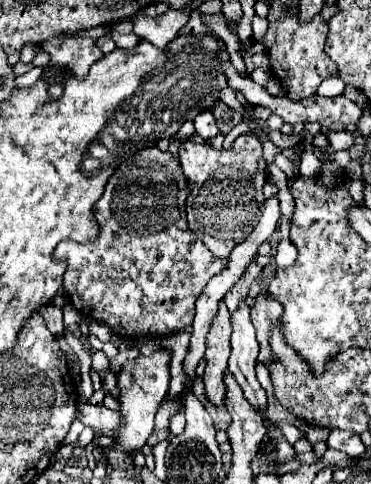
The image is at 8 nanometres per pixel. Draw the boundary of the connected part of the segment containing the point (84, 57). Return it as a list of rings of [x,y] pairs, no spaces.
[[[68,37],[68,39],[48,39],[44,41],[44,51],[50,53],[50,67],[70,69],[78,77],[86,77],[92,63],[102,57],[94,39]]]

